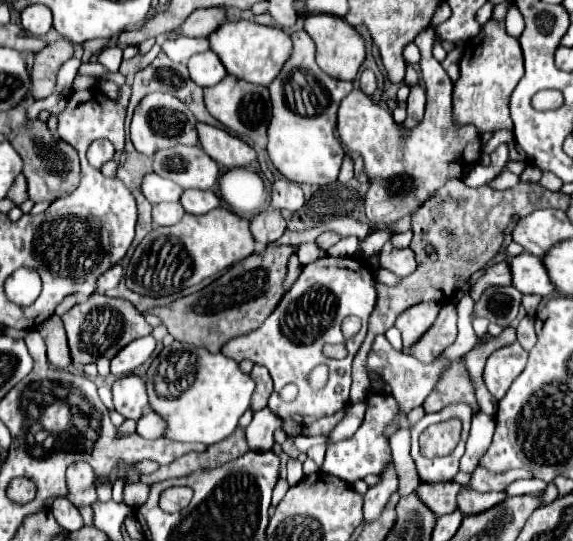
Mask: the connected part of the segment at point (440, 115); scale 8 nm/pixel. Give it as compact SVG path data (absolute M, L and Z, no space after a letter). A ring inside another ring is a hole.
M428 28L424 32L420 32L416 36L416 46L420 48L422 60L420 60L420 72L422 72L422 80L424 80L424 88L426 88L426 114L424 120L410 128L410 130L402 130L398 128L398 124L392 120L392 114L386 106L380 106L372 96L364 94L362 90L354 90L350 92L338 110L338 136L340 142L346 146L346 150L350 154L358 154L364 160L364 172L368 176L370 188L366 192L364 198L364 208L366 208L366 218L374 224L374 226L390 226L394 224L398 218L412 214L416 208L424 206L424 202L428 202L448 180L452 178L464 178L478 162L482 156L482 140L480 140L480 132L476 130L476 126L460 126L454 120L452 114L452 80L446 74L446 70L442 68L442 64L432 56L432 46L434 46L434 28Z

